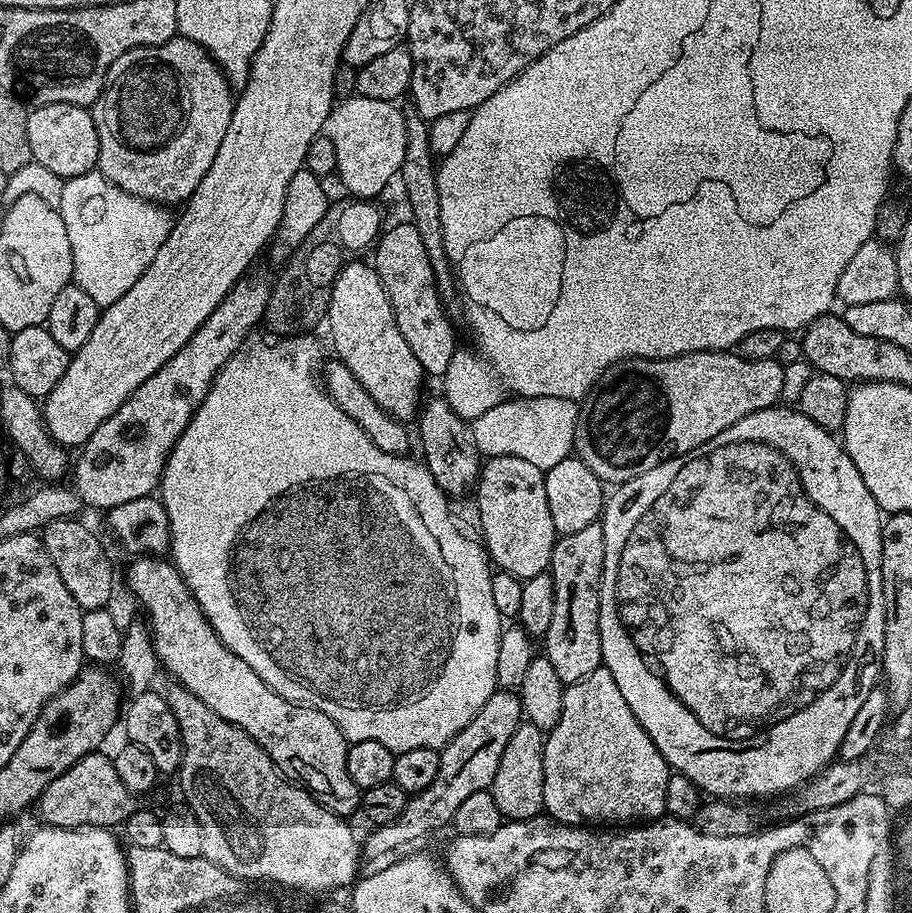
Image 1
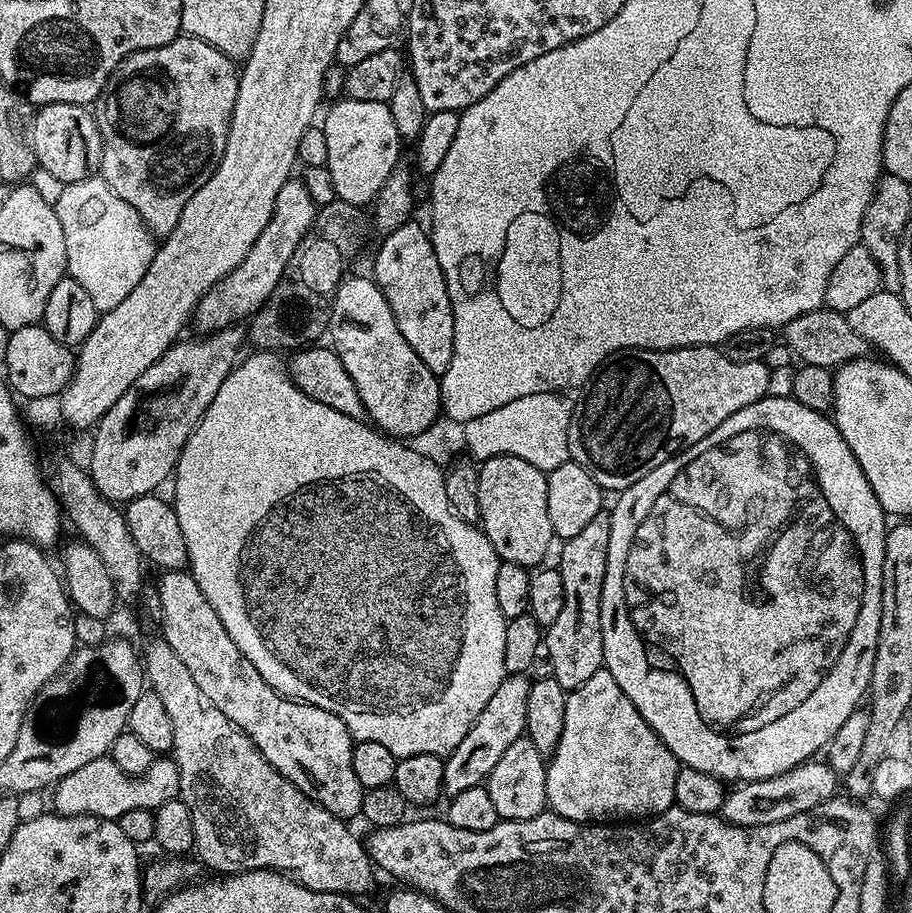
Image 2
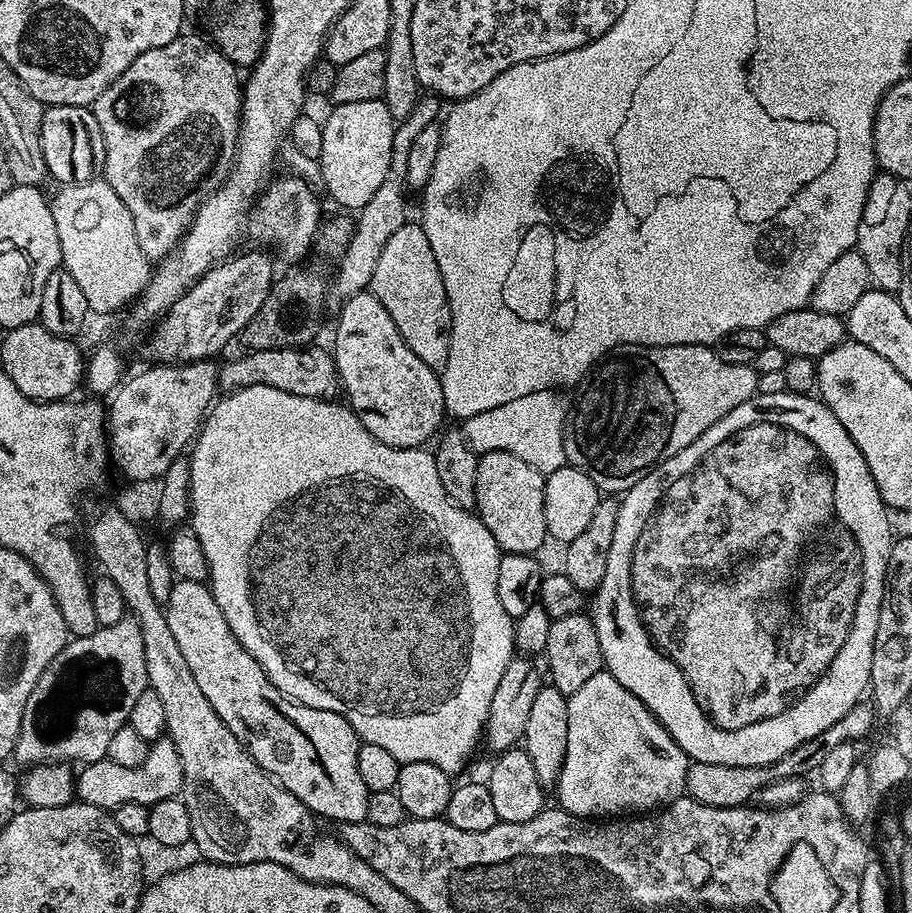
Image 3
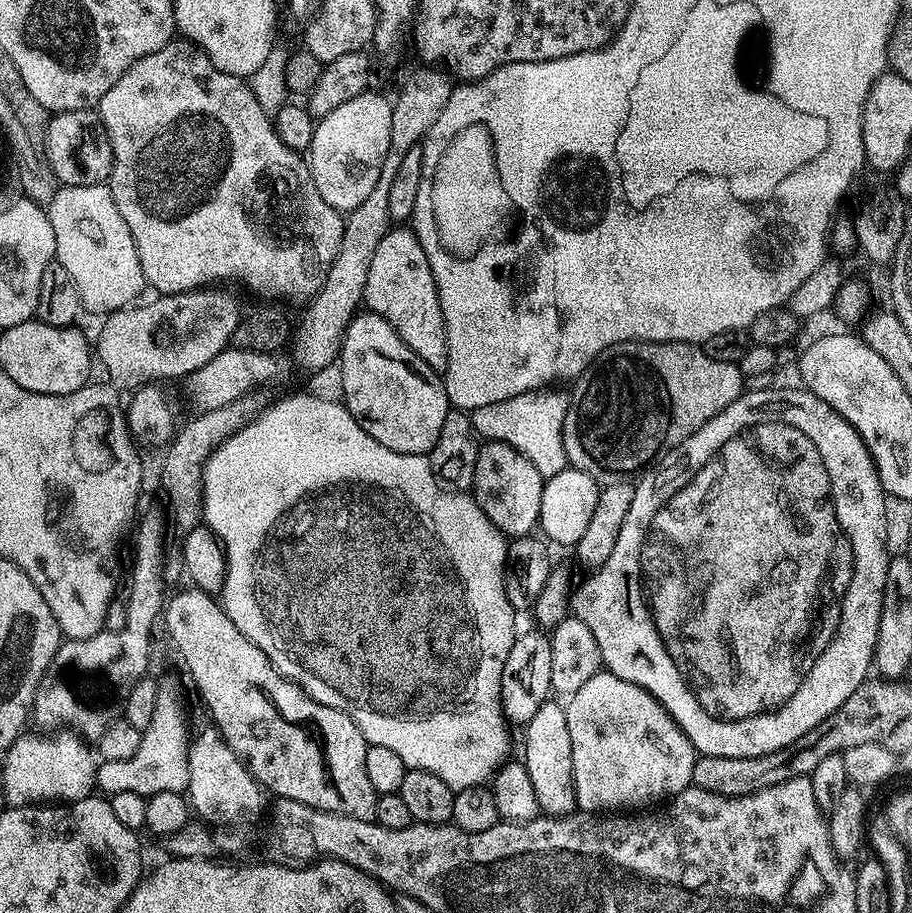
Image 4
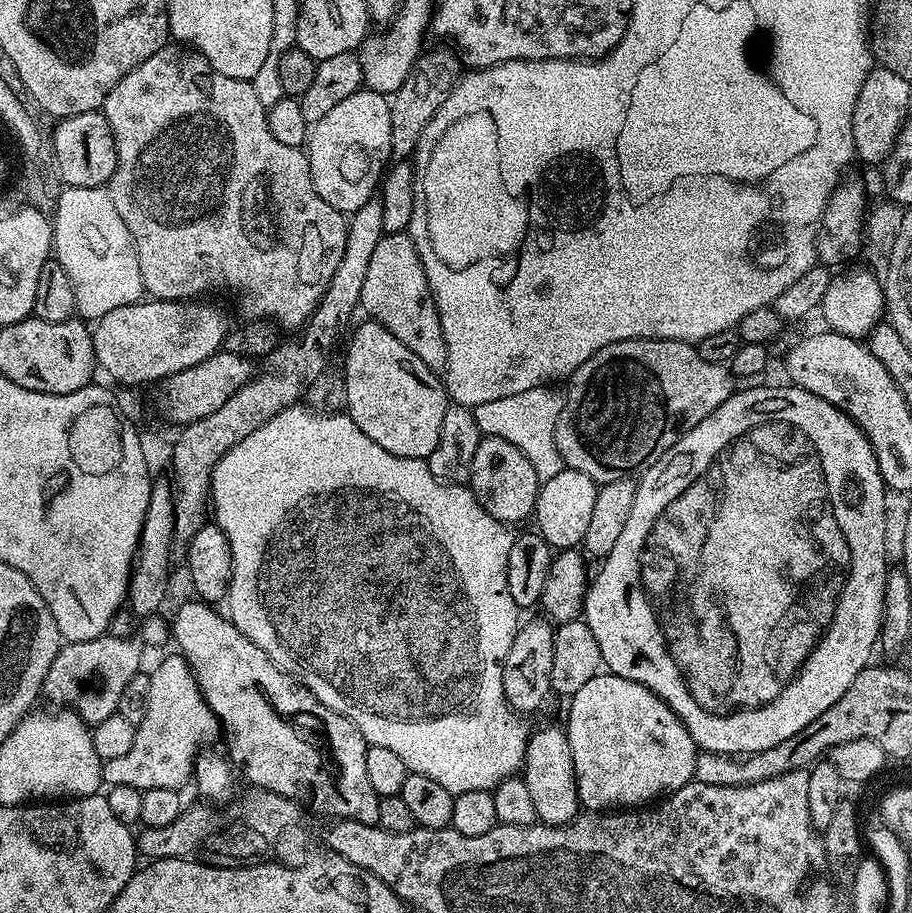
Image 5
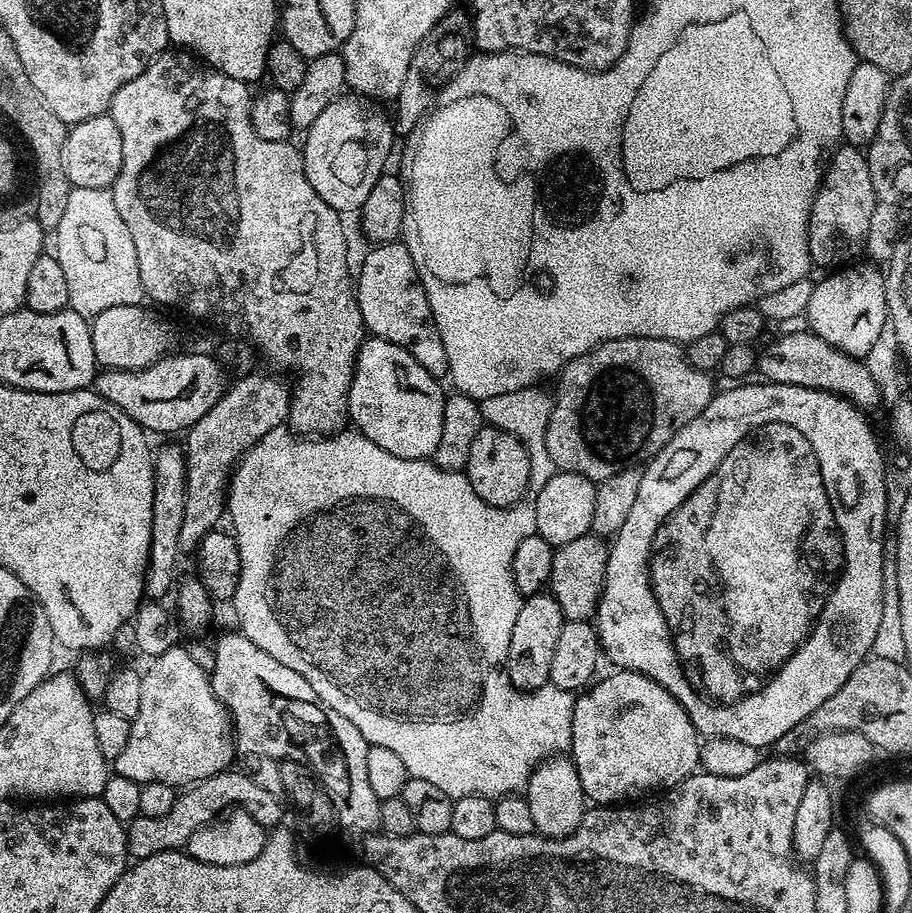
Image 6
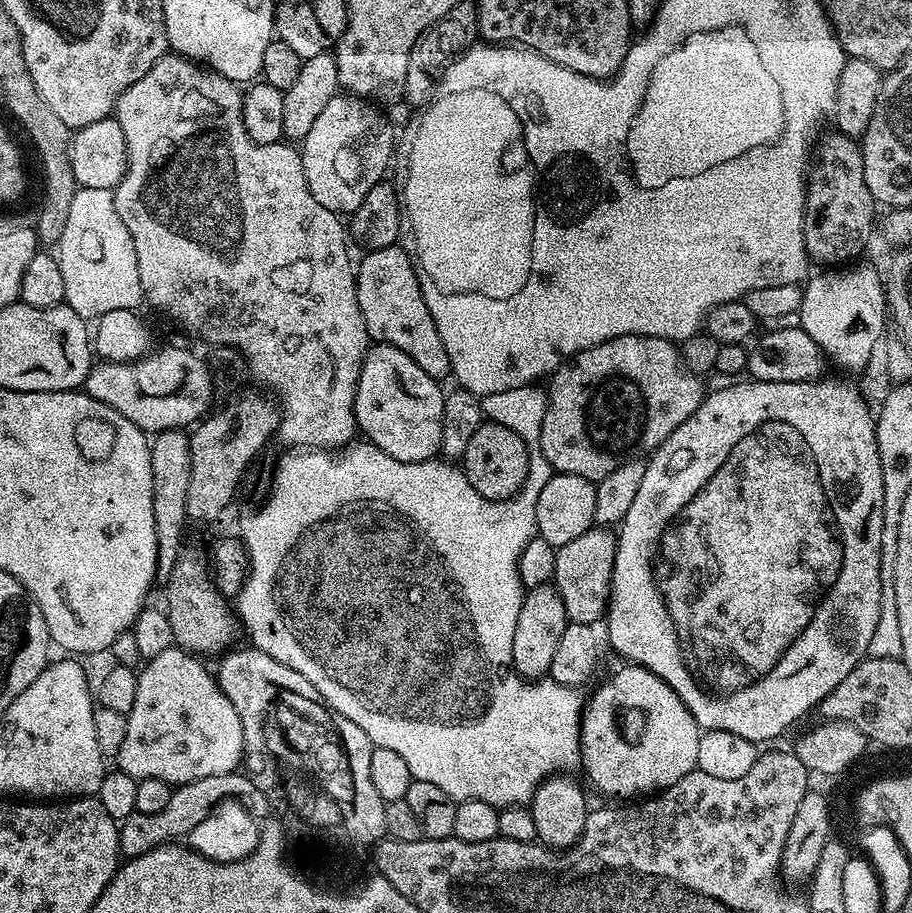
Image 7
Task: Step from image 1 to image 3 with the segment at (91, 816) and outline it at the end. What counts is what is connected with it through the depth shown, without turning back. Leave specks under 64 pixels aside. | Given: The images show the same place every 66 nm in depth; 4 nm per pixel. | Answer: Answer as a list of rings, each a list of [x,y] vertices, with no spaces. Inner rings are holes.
[[[161,738],[149,747],[146,762],[142,766],[118,766],[118,762],[108,759],[99,760],[93,764],[83,765],[75,777],[75,795],[83,803],[111,810],[126,802],[153,805],[163,800],[179,797],[184,791],[184,775],[182,762],[178,758],[178,750],[171,738]]]

